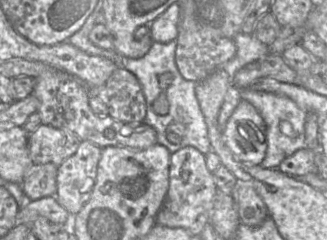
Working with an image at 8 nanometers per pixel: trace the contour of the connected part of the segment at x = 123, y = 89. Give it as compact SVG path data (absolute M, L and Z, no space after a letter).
M119 66L108 80L98 87L87 87L90 97L100 99L108 108L110 117L123 123L143 123L147 106L142 86L136 76Z

